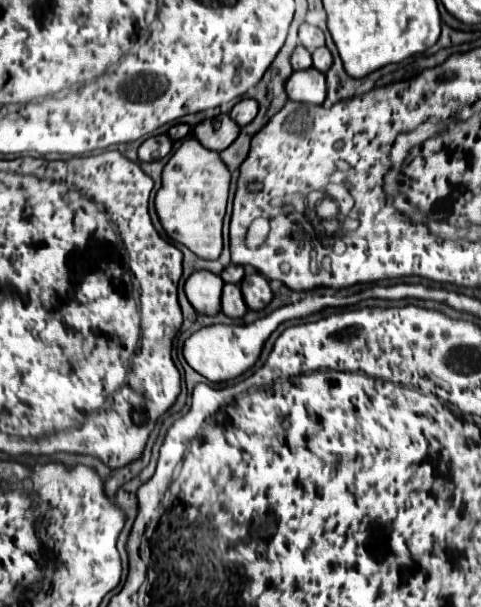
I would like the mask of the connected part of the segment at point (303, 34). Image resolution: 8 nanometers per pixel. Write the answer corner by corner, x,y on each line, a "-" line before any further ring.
301,24
299,28
299,44
305,46
309,52
325,46
325,36
317,26
311,24

